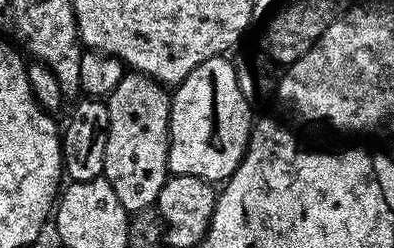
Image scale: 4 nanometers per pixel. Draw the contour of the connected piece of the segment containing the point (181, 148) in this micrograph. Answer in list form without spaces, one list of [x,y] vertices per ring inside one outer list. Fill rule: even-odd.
[[[226,55],[214,56],[193,70],[171,92],[171,141],[167,170],[171,176],[192,176],[226,182],[247,152],[253,127],[253,105],[237,86],[235,65]]]

